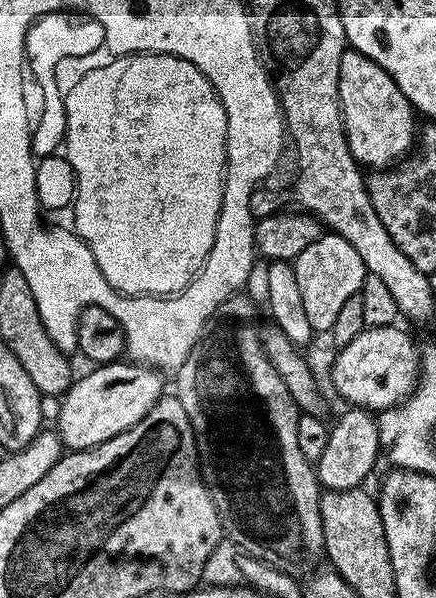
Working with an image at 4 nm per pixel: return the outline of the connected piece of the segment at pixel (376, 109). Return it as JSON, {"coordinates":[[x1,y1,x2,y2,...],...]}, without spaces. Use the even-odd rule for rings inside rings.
{"coordinates":[[352,47,346,48,343,59,339,59,339,99,347,143,358,165,384,171,396,166,414,148,419,117,407,95,399,91,395,79,379,63]]}

